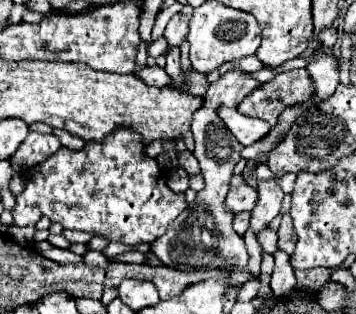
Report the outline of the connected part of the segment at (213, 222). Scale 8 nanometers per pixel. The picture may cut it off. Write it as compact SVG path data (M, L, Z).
M238 68L226 72L220 80L208 86L204 104L200 110L196 110L194 120L192 120L192 134L194 134L194 144L196 144L194 156L200 164L204 188L196 194L196 200L188 204L184 214L180 214L180 218L172 222L168 232L164 232L164 236L160 236L152 244L152 252L164 266L170 266L170 268L186 266L186 268L196 268L196 270L212 270L224 264L238 266L238 268L244 268L248 264L248 252L246 252L244 240L232 230L234 214L224 204L224 198L228 194L228 182L232 178L232 170L236 162L240 160L242 146L240 142L236 142L236 138L232 138L232 134L228 134L226 126L218 118L218 108L222 106L236 108L244 100L244 96L250 94L256 86L260 86L260 82L252 80L248 74L244 74Z

